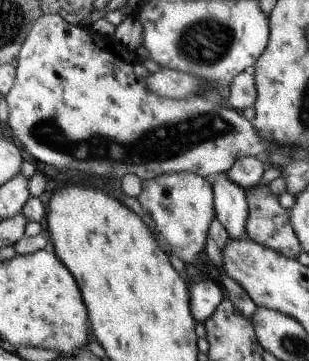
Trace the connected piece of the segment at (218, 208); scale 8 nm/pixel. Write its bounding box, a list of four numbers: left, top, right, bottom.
[214,174,249,238]

